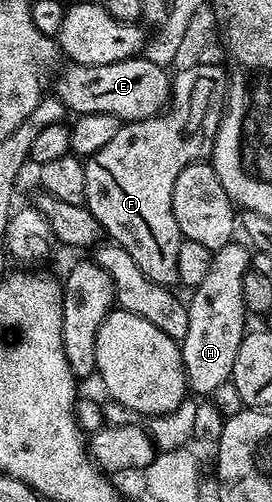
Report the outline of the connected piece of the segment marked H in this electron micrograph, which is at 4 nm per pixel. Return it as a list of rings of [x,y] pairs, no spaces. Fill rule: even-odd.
[[[232,241],[223,247],[214,250],[211,268],[207,271],[207,276],[201,284],[194,288],[194,293],[188,298],[186,309],[188,311],[188,329],[187,335],[181,342],[181,357],[184,360],[185,374],[188,386],[199,393],[211,395],[216,388],[223,384],[233,374],[235,357],[239,351],[239,343],[247,331],[245,326],[245,317],[247,310],[243,301],[242,277],[250,270],[252,264],[252,254],[246,244],[239,244],[239,241]]]

